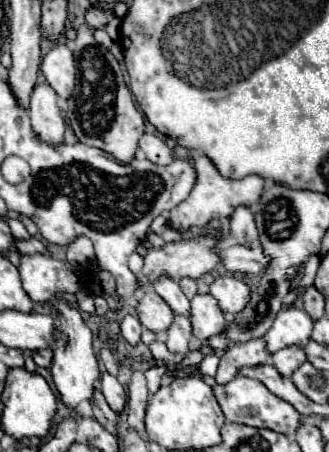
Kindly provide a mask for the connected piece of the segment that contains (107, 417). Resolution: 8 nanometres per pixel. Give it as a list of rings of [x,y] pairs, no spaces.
[[[94,389],[94,393],[92,393],[92,413],[94,413],[94,417],[100,421],[100,423],[106,423],[106,427],[110,427],[110,431],[114,431],[116,433],[116,423],[118,423],[118,415],[108,407],[108,403],[106,403],[106,399],[104,399],[104,395],[102,395],[102,391],[100,389]]]

